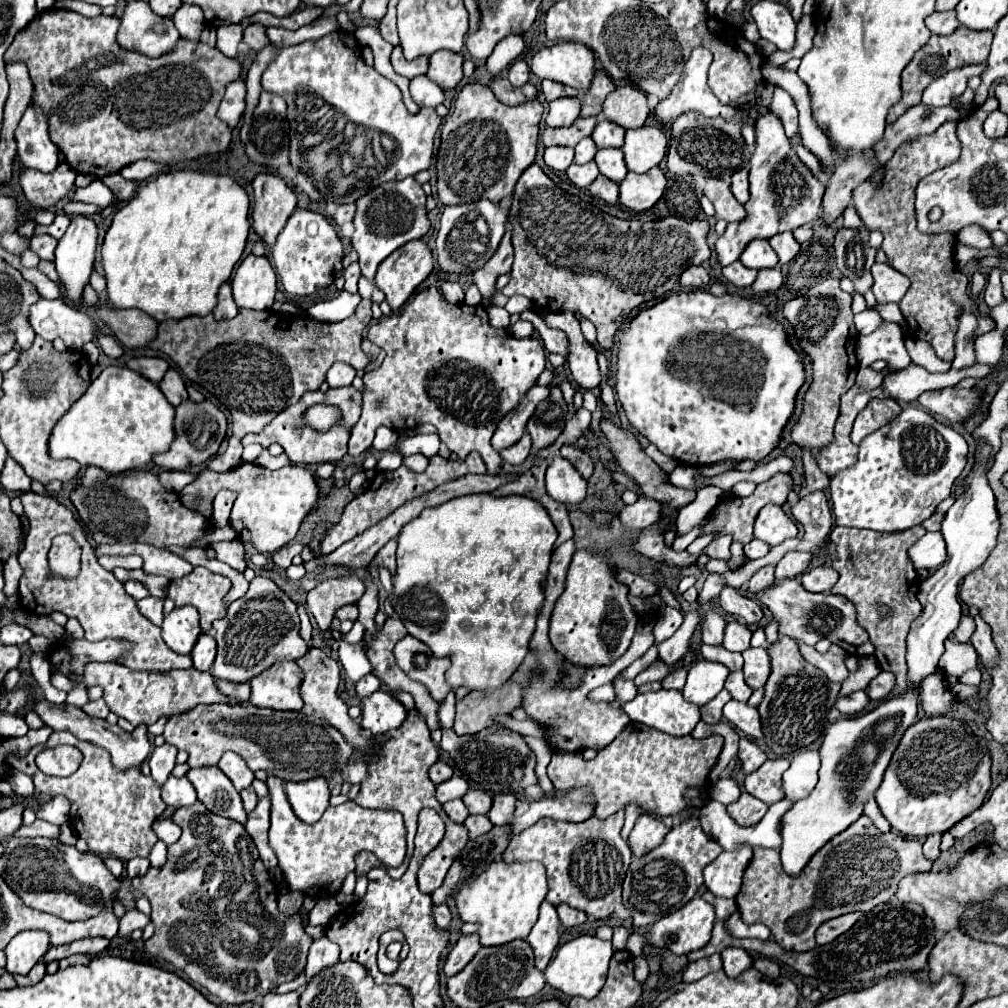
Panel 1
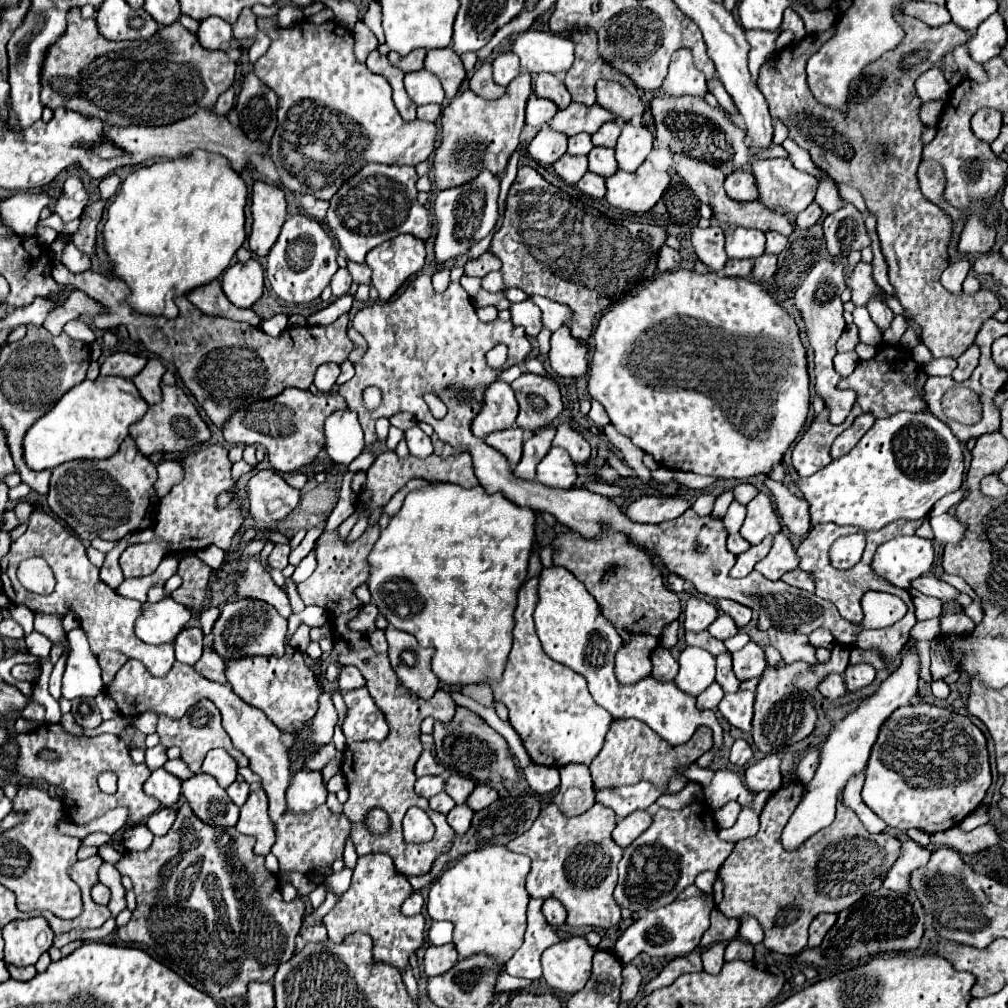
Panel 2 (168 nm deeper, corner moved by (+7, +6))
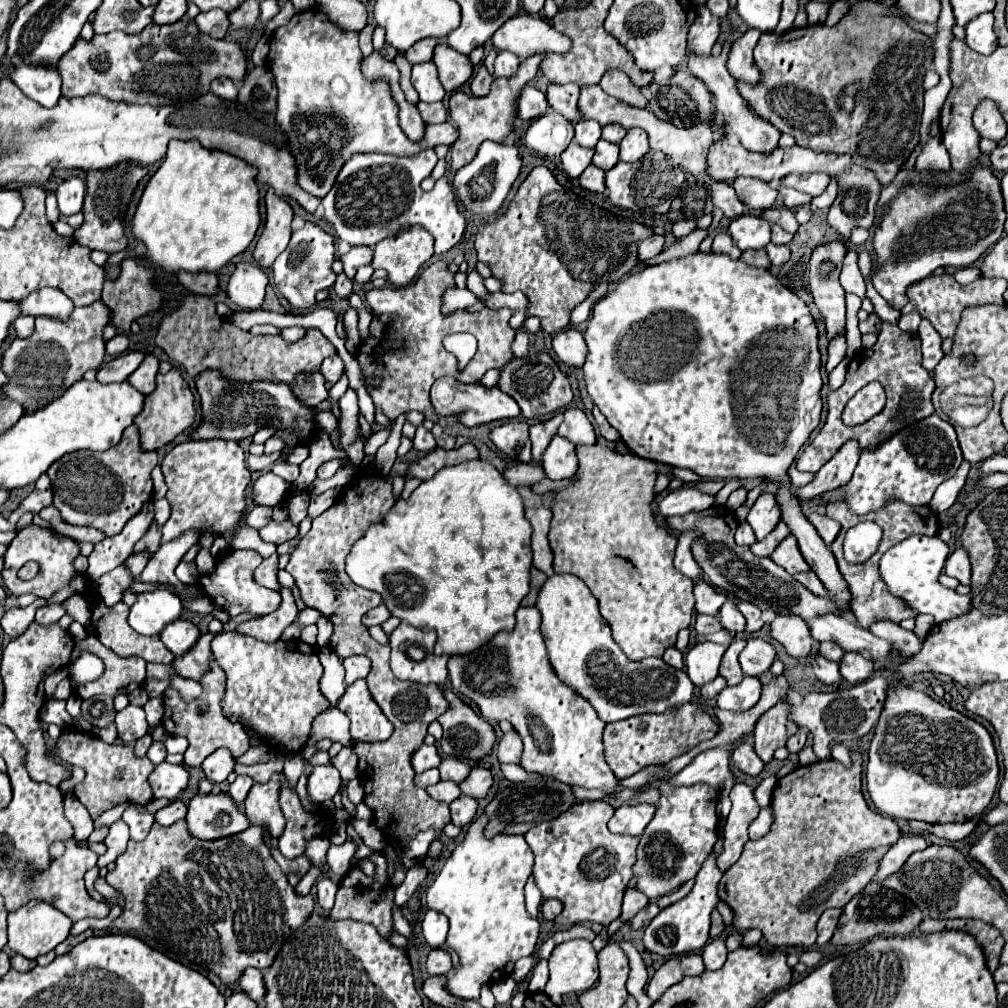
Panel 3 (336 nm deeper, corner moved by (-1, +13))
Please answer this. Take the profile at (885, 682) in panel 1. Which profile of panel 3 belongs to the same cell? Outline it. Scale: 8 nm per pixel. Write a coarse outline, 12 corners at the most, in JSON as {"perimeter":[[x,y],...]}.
{"perimeter":[[847,652],[839,662],[849,684],[861,684],[875,674],[873,660]]}

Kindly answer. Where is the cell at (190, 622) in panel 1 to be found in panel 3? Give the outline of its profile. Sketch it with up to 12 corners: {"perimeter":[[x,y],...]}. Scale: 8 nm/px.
{"perimeter":[[171,590],[143,592],[129,624],[157,636],[181,616],[183,602]]}

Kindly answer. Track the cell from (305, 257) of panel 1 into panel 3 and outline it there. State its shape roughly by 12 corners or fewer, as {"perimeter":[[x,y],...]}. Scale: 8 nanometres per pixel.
{"perimeter":[[305,222],[273,262],[295,310],[335,284],[335,242]]}

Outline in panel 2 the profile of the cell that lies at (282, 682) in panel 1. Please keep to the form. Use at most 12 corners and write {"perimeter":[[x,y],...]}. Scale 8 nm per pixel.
{"perimeter":[[299,649],[227,661],[233,693],[295,735],[319,687]]}

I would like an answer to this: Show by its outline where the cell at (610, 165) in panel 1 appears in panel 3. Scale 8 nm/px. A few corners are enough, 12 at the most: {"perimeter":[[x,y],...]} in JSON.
{"perimeter":[[599,140],[593,164],[611,170],[619,162],[619,146]]}

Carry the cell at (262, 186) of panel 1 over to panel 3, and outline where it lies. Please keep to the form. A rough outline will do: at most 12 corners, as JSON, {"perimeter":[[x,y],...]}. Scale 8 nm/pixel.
{"perimeter":[[267,190],[255,260],[269,268],[291,238],[291,206]]}

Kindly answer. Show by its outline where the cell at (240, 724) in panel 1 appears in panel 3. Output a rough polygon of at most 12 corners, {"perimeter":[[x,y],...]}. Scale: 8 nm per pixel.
{"perimeter":[[213,662],[203,694],[163,696],[163,726],[185,736],[187,766],[217,748],[243,756],[249,736],[221,710],[225,672]]}

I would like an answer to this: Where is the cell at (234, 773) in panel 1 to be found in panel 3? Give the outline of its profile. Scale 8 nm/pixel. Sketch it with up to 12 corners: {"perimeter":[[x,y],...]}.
{"perimeter":[[217,748],[203,762],[205,776],[221,784],[235,770],[227,748]]}

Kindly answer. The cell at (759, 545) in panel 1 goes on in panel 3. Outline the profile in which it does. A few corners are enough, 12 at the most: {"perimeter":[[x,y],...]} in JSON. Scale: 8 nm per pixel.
{"perimeter":[[747,522],[735,530],[735,542],[751,546],[755,534]]}

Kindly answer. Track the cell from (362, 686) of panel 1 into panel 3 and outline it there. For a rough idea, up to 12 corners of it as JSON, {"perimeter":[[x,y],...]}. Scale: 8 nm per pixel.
{"perimeter":[[365,656],[343,660],[345,682],[367,678],[371,662]]}

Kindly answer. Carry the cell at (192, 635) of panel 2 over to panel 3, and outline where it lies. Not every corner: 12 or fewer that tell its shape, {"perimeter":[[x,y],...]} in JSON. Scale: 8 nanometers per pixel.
{"perimeter":[[175,620],[161,640],[175,656],[197,644],[199,628],[189,620]]}

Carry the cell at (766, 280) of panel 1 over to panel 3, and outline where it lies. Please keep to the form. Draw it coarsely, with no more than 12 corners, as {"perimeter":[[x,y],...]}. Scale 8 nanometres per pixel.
{"perimeter":[[769,244],[771,266],[783,266],[789,260],[789,246]]}

